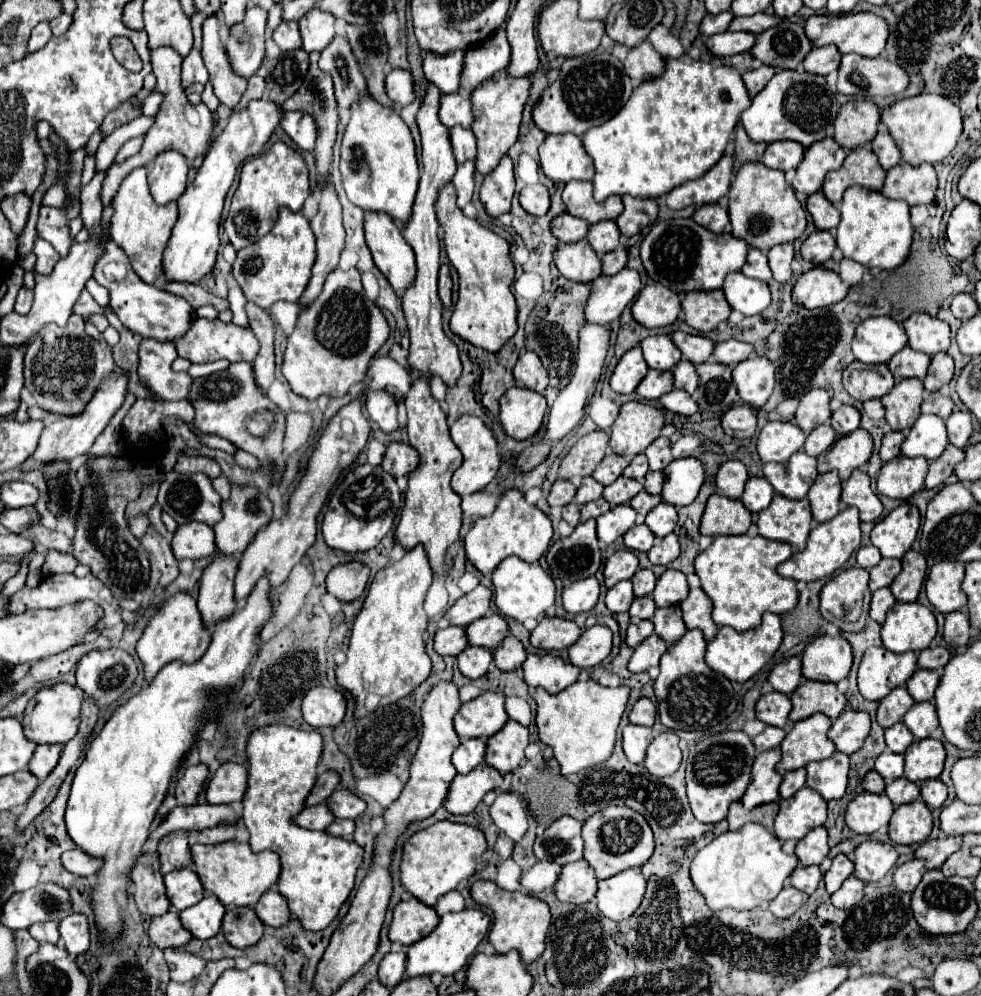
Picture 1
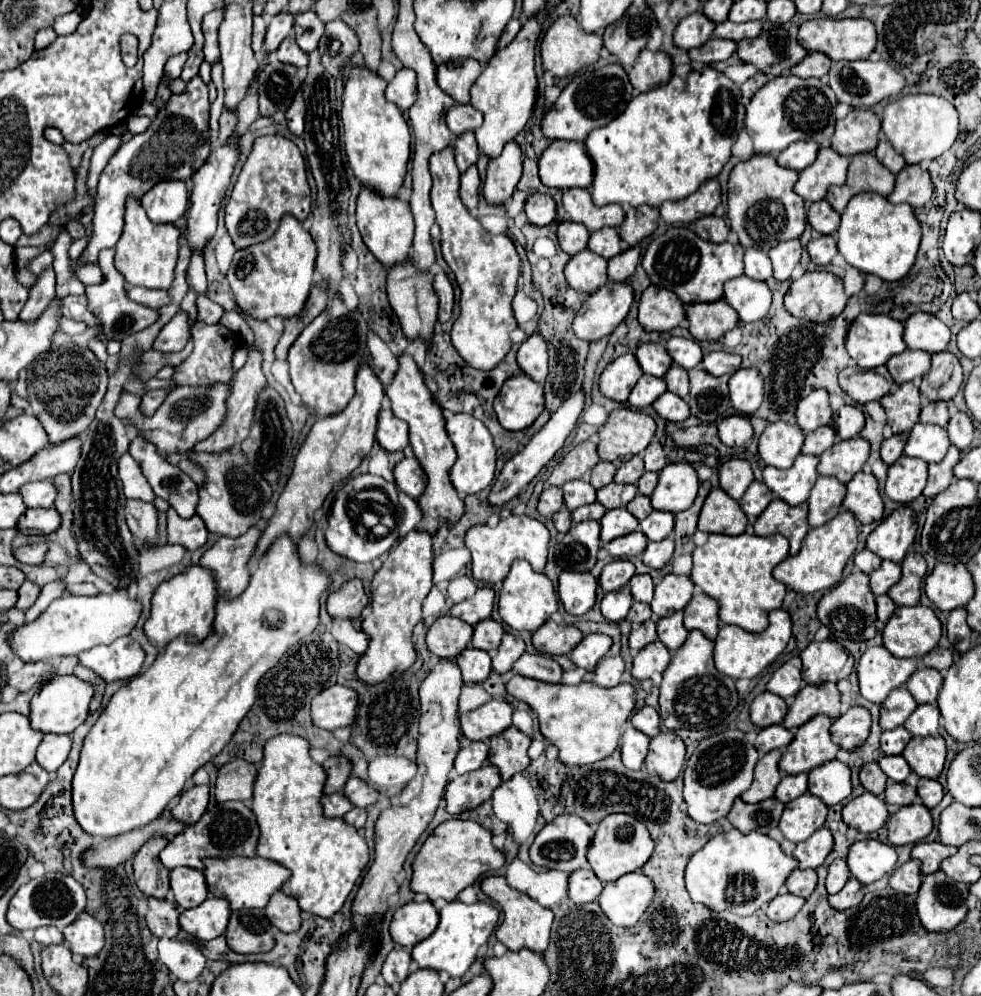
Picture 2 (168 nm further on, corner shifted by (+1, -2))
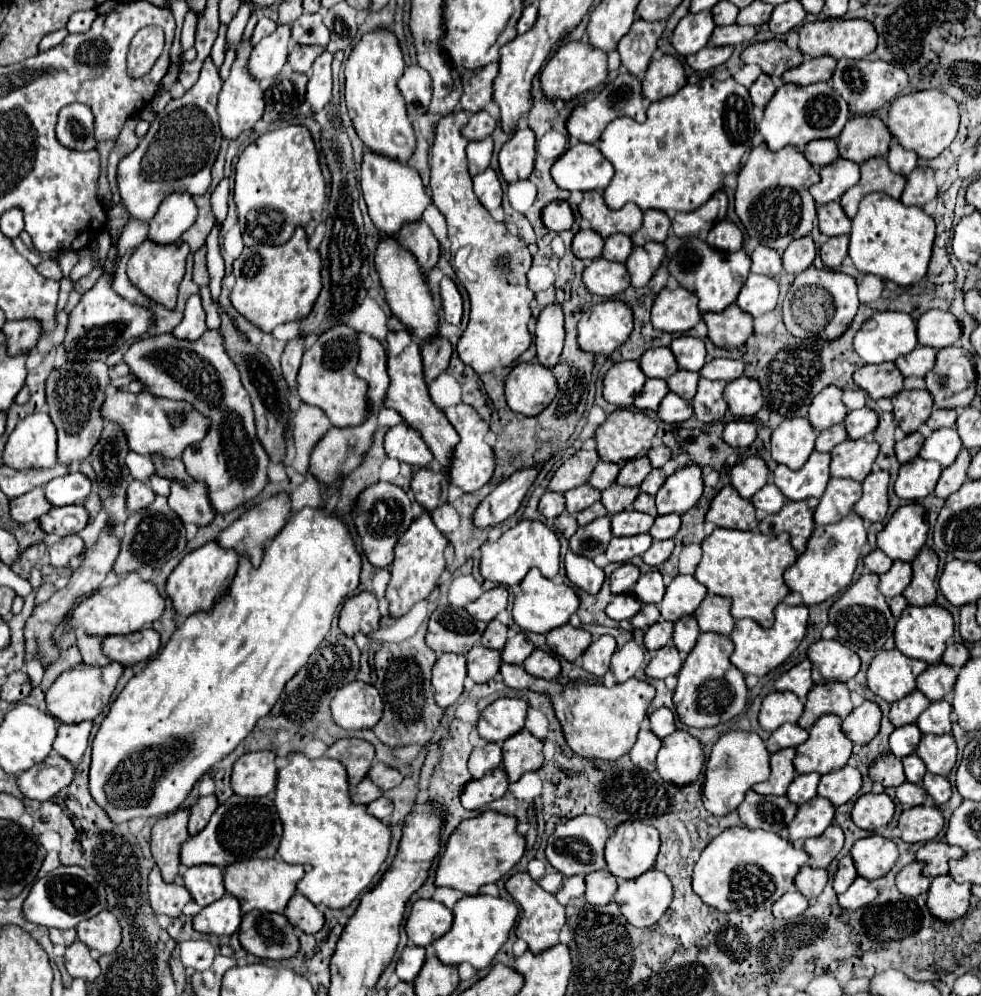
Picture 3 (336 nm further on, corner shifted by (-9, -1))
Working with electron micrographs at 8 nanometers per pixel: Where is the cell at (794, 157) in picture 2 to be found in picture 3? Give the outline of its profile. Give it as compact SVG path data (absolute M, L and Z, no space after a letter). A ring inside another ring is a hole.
M817 139L805 145L803 155L813 167L823 167L829 165L829 161L833 161L839 153L837 153L837 143L833 139Z

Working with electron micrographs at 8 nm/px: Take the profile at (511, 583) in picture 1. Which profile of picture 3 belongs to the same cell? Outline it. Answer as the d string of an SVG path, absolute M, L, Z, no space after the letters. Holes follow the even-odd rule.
M533 567L525 575L525 579L519 583L519 591L517 591L515 601L513 601L513 619L523 631L545 635L551 629L565 625L569 621L569 615L577 611L577 605L579 605L579 597L569 585L547 579L541 575L539 569Z

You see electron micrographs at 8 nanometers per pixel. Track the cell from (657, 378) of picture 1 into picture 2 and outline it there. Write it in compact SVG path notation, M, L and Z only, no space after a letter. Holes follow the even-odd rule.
M643 374L639 378L639 382L635 384L635 388L631 390L631 394L629 394L629 404L635 406L635 408L651 406L665 390L667 390L667 386L665 386L665 382L661 378Z

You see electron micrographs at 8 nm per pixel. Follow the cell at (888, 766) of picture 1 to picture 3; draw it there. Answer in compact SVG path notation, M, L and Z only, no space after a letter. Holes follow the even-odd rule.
M909 755L901 759L903 769L905 769L905 777L909 783L921 783L923 775L925 775L925 765L917 755Z

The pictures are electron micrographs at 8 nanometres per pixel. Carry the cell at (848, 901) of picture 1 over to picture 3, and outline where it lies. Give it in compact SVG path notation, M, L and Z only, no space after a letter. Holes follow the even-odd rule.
M857 877L851 887L839 895L839 905L843 909L859 909L861 905L869 905L877 897L877 889L863 877Z

